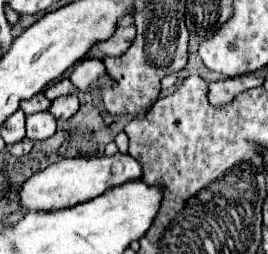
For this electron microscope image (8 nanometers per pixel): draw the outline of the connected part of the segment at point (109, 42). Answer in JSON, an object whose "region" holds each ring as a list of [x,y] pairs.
{"region":[[[117,26],[117,30],[107,38],[97,42],[97,48],[101,50],[101,54],[105,56],[119,56],[125,54],[125,50],[131,46],[135,38],[135,26]]]}

